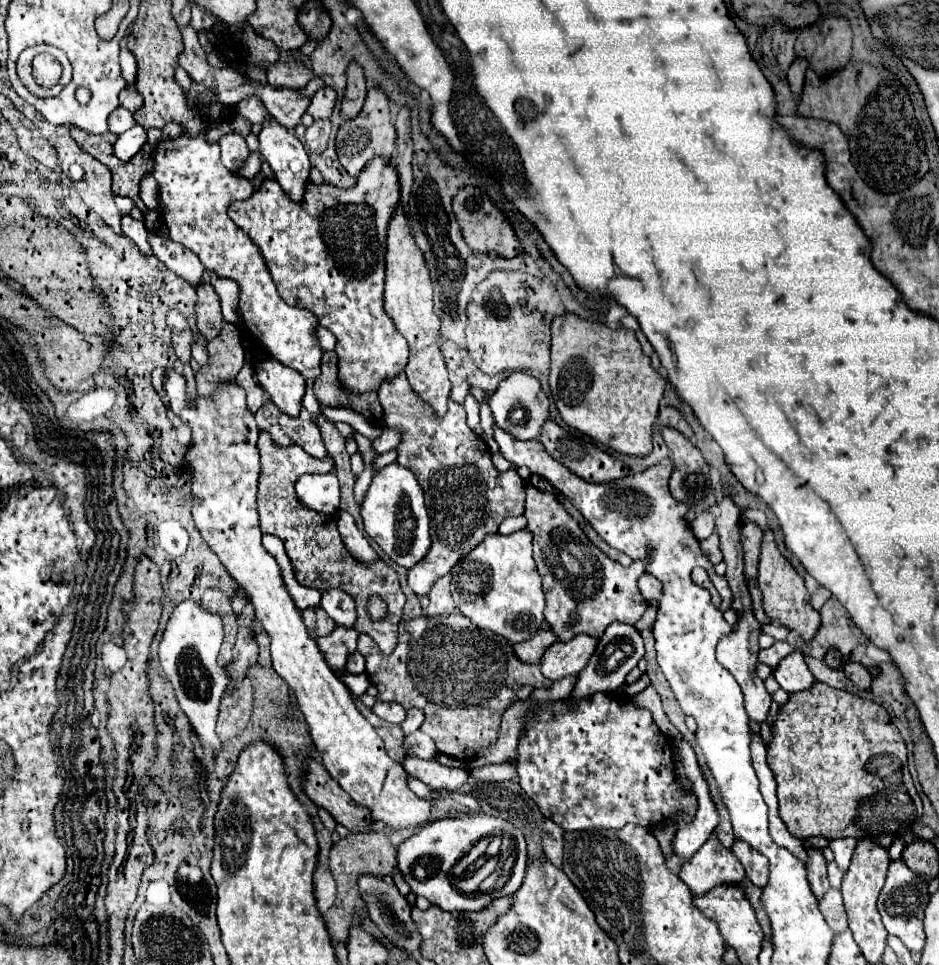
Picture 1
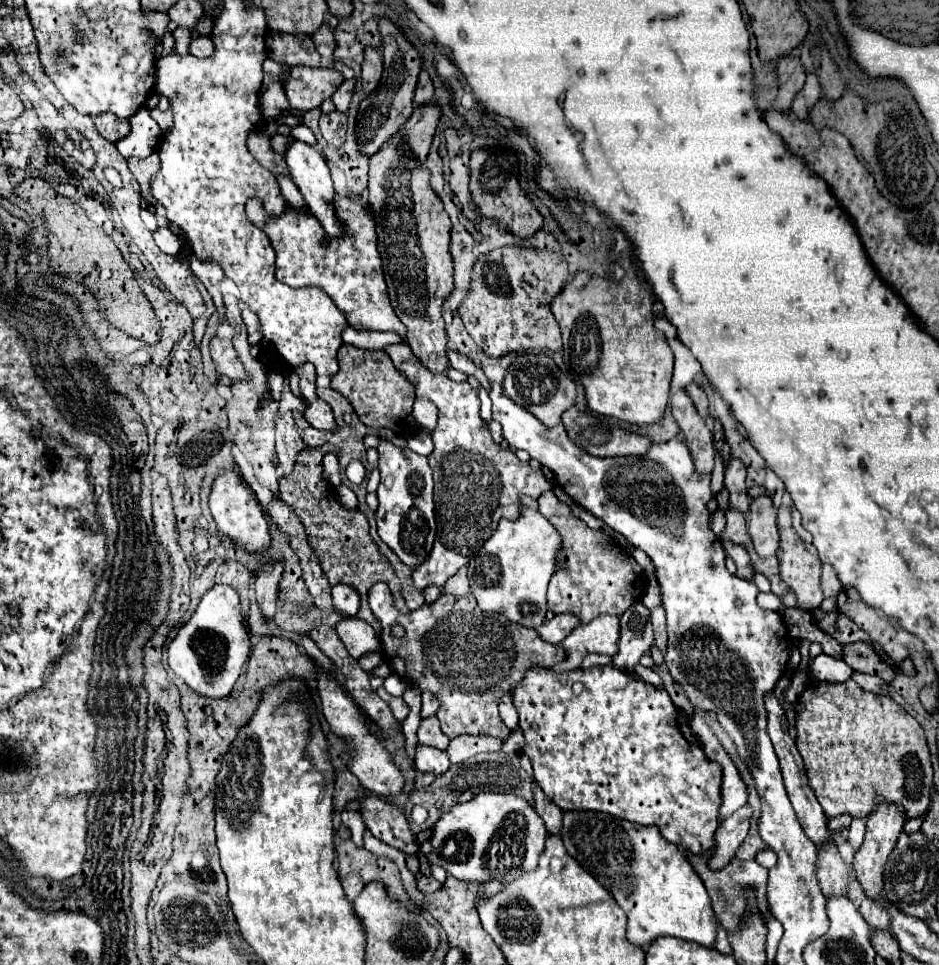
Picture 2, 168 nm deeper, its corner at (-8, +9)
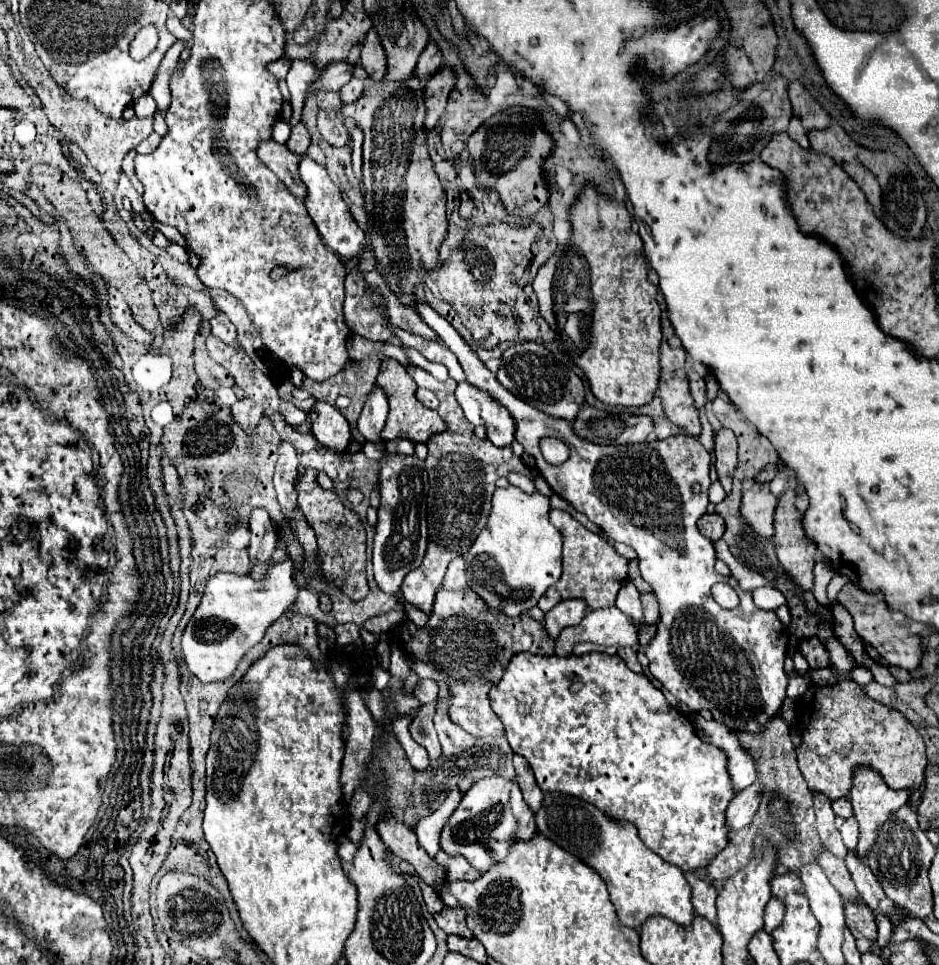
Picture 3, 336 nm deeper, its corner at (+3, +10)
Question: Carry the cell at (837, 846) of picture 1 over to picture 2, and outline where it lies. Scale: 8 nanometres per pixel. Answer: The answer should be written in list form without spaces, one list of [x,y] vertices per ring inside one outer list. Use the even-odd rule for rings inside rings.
[[[853,819],[851,827],[849,827],[849,837],[847,837],[847,841],[851,843],[851,847],[853,847],[855,851],[859,849],[863,837],[865,837],[865,821],[863,821],[863,819]]]

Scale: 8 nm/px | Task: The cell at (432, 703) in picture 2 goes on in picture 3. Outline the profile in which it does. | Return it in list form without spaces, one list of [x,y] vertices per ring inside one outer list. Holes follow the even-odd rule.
[[[418,680],[416,688],[414,688],[416,698],[420,700],[420,704],[428,704],[428,702],[436,702],[438,696],[438,684],[434,680]]]

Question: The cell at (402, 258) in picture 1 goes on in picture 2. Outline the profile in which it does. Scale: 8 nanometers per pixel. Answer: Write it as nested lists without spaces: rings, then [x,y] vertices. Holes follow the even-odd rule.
[[[393,137],[385,151],[377,151],[375,157],[369,159],[369,203],[375,211],[375,221],[379,223],[379,253],[383,259],[383,273],[385,283],[389,287],[391,305],[397,317],[407,325],[407,343],[415,351],[419,363],[429,369],[433,375],[447,373],[449,357],[447,357],[447,333],[445,323],[441,317],[441,305],[447,301],[453,289],[453,275],[451,275],[451,255],[447,251],[447,239],[451,221],[443,211],[441,199],[429,187],[427,169],[411,157],[407,147],[399,147],[399,139]]]

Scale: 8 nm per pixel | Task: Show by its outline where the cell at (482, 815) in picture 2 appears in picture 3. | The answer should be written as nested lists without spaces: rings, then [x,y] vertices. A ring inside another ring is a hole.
[[[490,776],[490,778],[482,778],[482,780],[474,782],[470,786],[470,790],[464,794],[460,806],[456,808],[456,812],[450,816],[448,824],[442,830],[440,846],[448,854],[464,856],[476,870],[482,872],[482,870],[488,870],[490,866],[494,866],[496,862],[504,860],[508,854],[508,846],[516,838],[520,838],[520,840],[532,838],[534,830],[536,830],[534,812],[524,802],[522,792],[518,788],[518,782],[502,778],[502,776]],[[496,806],[498,806],[498,810],[502,810],[500,822],[490,826],[484,820],[484,816],[490,810],[494,810]]]

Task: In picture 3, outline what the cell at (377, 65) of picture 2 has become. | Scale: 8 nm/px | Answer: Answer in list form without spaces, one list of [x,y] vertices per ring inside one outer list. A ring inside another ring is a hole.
[[[374,28],[368,32],[366,42],[362,46],[360,64],[372,76],[372,80],[382,80],[386,76],[386,54],[384,54],[384,48]]]

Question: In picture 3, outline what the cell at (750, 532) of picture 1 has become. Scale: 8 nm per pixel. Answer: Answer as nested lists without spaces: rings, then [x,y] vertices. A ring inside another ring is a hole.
[[[754,482],[750,486],[750,492],[744,492],[742,516],[754,528],[756,534],[770,538],[774,534],[772,522],[774,522],[776,504],[778,498],[770,492],[770,486]]]

